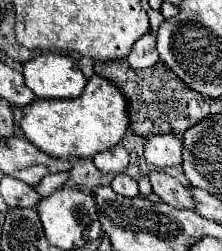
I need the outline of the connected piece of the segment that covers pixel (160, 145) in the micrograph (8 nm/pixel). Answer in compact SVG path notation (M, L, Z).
M175 135L151 137L145 143L145 159L159 169L181 163L181 137Z

